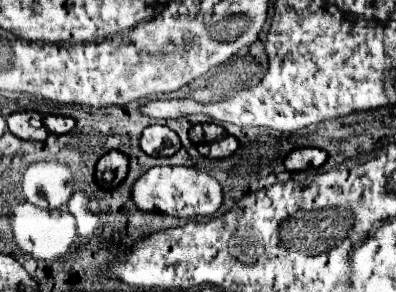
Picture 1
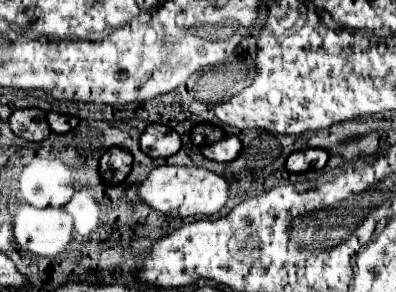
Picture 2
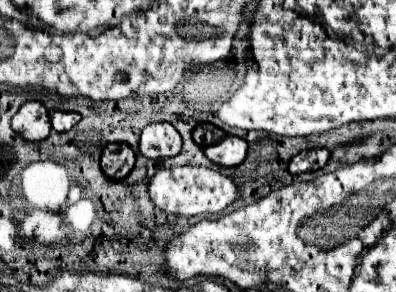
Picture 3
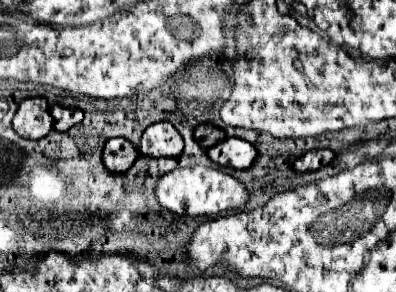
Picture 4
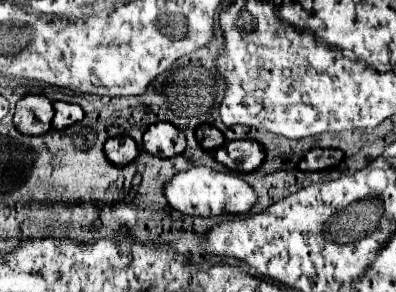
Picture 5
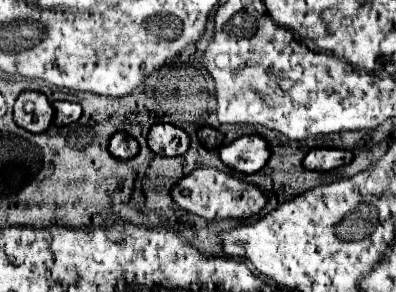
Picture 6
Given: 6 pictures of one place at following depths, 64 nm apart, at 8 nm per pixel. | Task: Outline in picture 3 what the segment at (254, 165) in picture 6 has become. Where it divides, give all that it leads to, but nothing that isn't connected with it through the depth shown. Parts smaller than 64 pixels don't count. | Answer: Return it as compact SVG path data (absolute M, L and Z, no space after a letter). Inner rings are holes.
M226 136L218 144L212 144L204 150L208 160L220 166L240 166L248 154L248 142L238 136Z

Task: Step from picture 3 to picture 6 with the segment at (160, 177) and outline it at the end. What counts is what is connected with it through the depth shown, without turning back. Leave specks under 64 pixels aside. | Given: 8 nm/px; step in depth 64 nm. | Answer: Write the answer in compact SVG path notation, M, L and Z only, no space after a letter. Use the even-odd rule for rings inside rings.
M198 168L192 174L184 176L174 188L172 188L174 202L184 208L186 212L198 214L208 220L220 220L220 218L250 218L252 214L258 214L266 202L266 192L250 182L242 182L226 172L220 172L216 168Z

